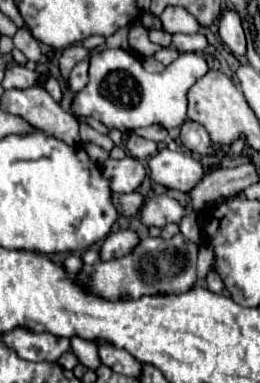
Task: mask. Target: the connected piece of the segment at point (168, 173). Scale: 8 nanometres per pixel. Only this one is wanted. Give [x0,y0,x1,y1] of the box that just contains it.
[149,149,205,191]

